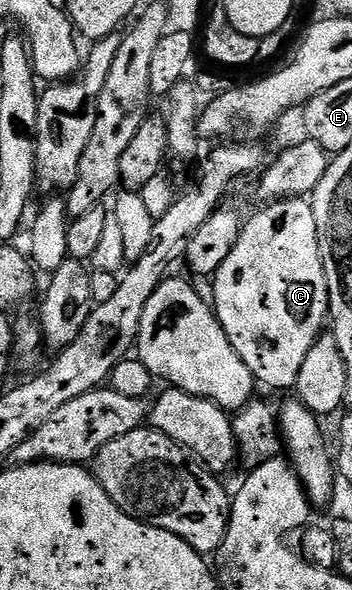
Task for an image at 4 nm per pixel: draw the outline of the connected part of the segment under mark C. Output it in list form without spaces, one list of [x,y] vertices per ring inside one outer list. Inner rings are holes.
[[[288,197],[286,199],[276,199],[262,207],[264,209],[257,210],[251,218],[248,216],[244,220],[243,228],[239,231],[239,238],[235,246],[229,251],[229,255],[225,255],[225,263],[221,263],[221,267],[214,275],[215,301],[213,297],[213,308],[215,317],[221,323],[229,343],[233,343],[233,351],[237,351],[237,355],[241,355],[245,367],[249,367],[249,371],[254,375],[256,382],[260,386],[268,385],[271,389],[288,389],[288,391],[291,391],[295,388],[295,380],[301,371],[301,363],[305,363],[305,355],[309,355],[309,347],[313,347],[313,343],[324,332],[325,326],[328,324],[331,311],[329,287],[325,279],[325,267],[321,263],[321,247],[317,239],[317,219],[313,215],[310,200],[302,197]]]

